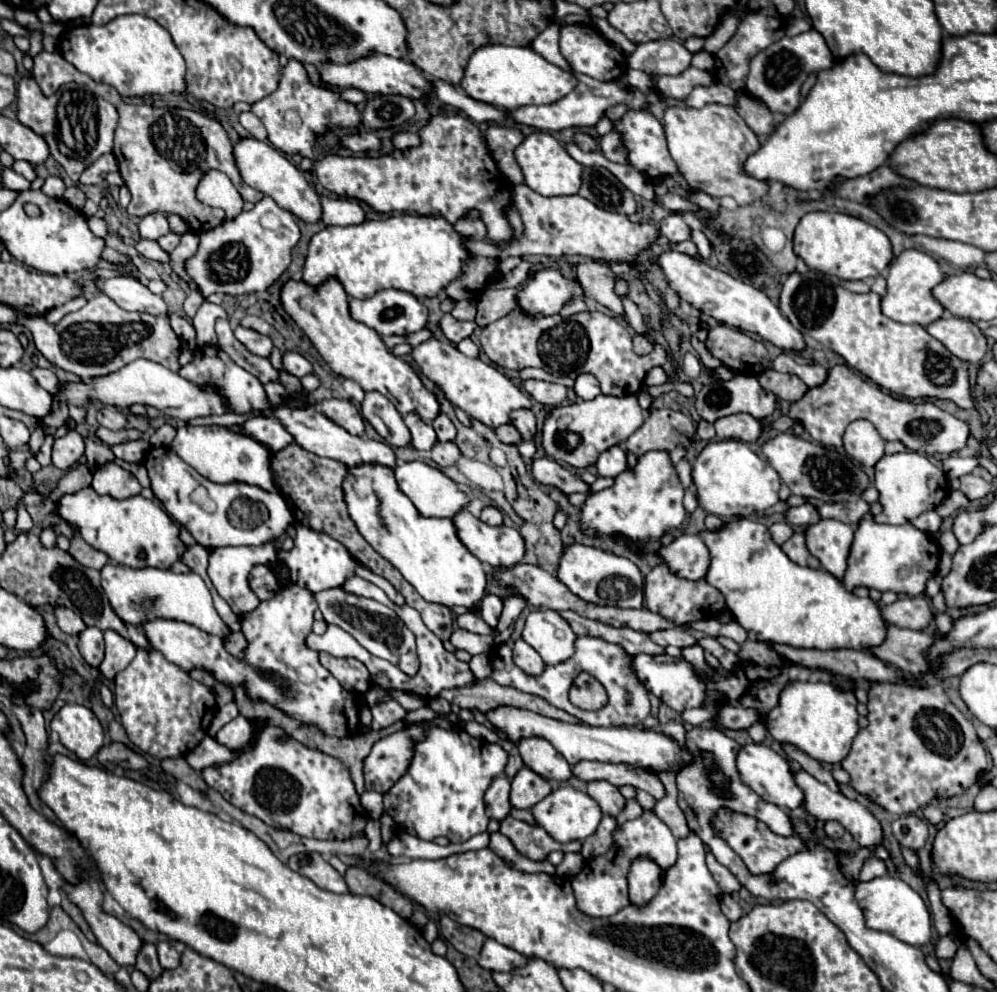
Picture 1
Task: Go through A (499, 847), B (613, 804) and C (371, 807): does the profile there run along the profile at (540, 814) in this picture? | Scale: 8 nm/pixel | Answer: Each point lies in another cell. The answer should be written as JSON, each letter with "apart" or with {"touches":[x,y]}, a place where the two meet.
{"A":"apart","B":{"touches":[595,801]},"C":"apart"}

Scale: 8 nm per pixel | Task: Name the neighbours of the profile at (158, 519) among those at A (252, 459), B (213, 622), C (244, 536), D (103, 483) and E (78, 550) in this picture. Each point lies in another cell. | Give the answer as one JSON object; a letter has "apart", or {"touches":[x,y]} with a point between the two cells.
{"A":"apart","B":{"touches":[139,567]},"C":{"touches":[167,512]},"D":{"touches":[112,496]},"E":{"touches":[92,546]}}

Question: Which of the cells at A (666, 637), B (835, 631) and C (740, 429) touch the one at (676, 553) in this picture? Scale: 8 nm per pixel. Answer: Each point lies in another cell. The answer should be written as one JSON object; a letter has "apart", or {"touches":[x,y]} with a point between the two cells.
{"A":"apart","B":{"touches":[708,554]},"C":"apart"}

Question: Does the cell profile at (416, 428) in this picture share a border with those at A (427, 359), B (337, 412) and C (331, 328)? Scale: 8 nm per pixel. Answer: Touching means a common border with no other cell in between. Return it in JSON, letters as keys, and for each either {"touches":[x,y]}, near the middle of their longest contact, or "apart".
{"A":"apart","B":"apart","C":{"touches":[419,415]}}

